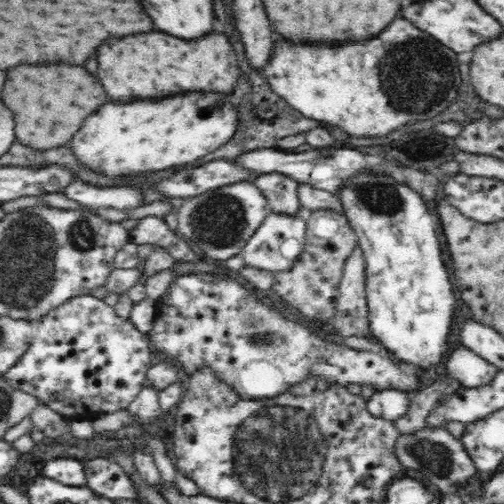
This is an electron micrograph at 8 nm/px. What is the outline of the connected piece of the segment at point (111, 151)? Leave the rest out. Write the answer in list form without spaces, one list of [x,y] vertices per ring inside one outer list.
[[[188,94],[158,104],[104,104],[86,118],[82,128],[68,142],[68,148],[76,162],[88,172],[108,180],[130,180],[192,164],[232,136],[236,128],[234,120],[236,114],[226,98],[220,100],[220,96],[212,94]]]

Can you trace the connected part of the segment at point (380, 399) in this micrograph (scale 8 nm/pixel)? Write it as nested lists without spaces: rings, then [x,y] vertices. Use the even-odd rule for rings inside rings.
[[[383,390],[373,394],[367,408],[374,416],[400,420],[410,412],[410,396],[398,390]]]

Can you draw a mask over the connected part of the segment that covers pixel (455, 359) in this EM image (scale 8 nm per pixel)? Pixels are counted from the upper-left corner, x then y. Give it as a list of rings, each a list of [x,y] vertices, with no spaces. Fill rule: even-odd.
[[[464,347],[454,350],[446,363],[446,372],[460,379],[464,387],[480,388],[494,381],[499,368]]]

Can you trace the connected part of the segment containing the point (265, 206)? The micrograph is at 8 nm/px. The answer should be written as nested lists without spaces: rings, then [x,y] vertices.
[[[253,182],[221,186],[195,197],[183,198],[176,210],[177,233],[201,248],[207,260],[226,260],[239,254],[247,238],[271,213],[273,210],[266,195]]]

